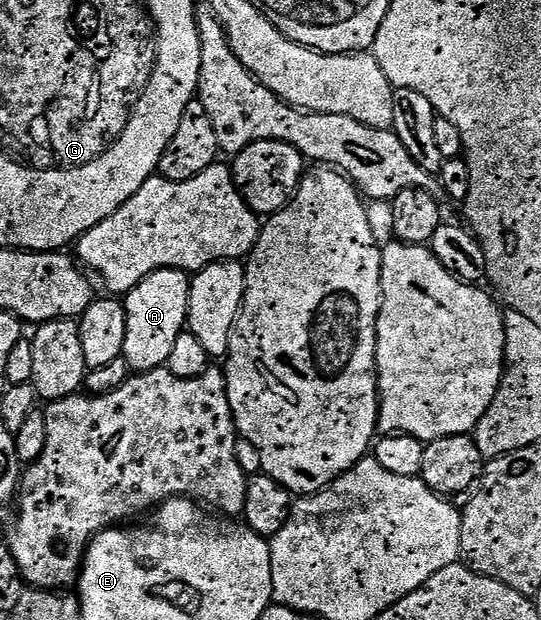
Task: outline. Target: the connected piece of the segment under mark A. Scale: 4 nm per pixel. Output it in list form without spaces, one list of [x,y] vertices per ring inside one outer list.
[[[162,269],[145,275],[145,279],[137,283],[137,287],[133,287],[126,293],[123,306],[127,312],[127,322],[125,323],[125,347],[122,358],[132,374],[148,373],[166,366],[169,354],[173,352],[173,347],[177,344],[177,335],[181,335],[187,329],[190,290],[191,277],[188,274],[182,273],[180,269]]]

